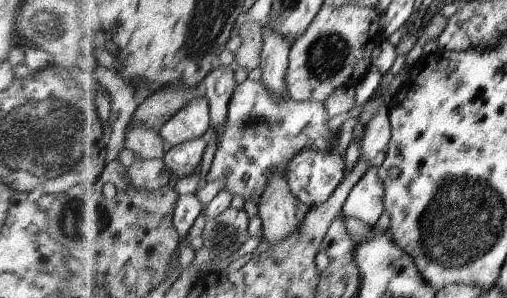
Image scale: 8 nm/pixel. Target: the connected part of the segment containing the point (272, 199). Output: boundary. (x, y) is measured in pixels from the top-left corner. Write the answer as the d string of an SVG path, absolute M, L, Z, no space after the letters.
M278 172L271 179L271 188L263 193L259 210L265 225L264 239L275 246L300 227L309 208L292 191L287 174Z

